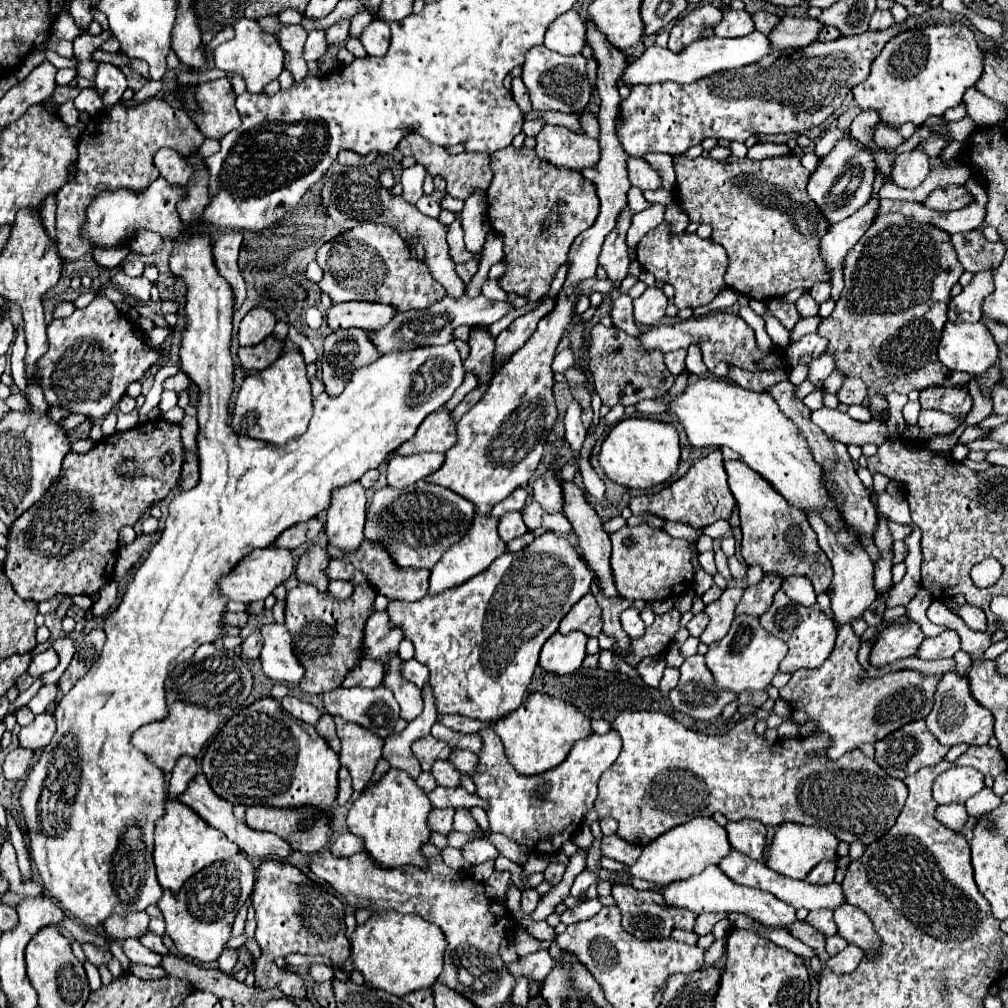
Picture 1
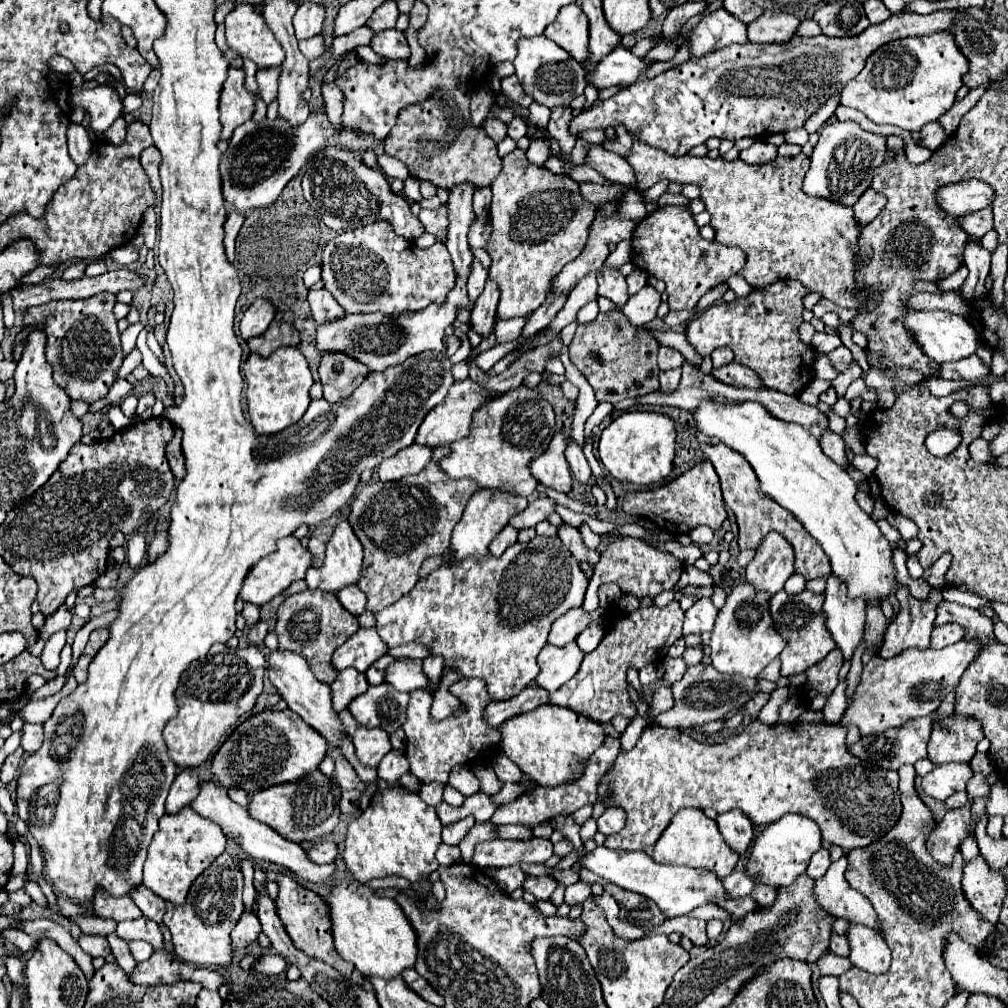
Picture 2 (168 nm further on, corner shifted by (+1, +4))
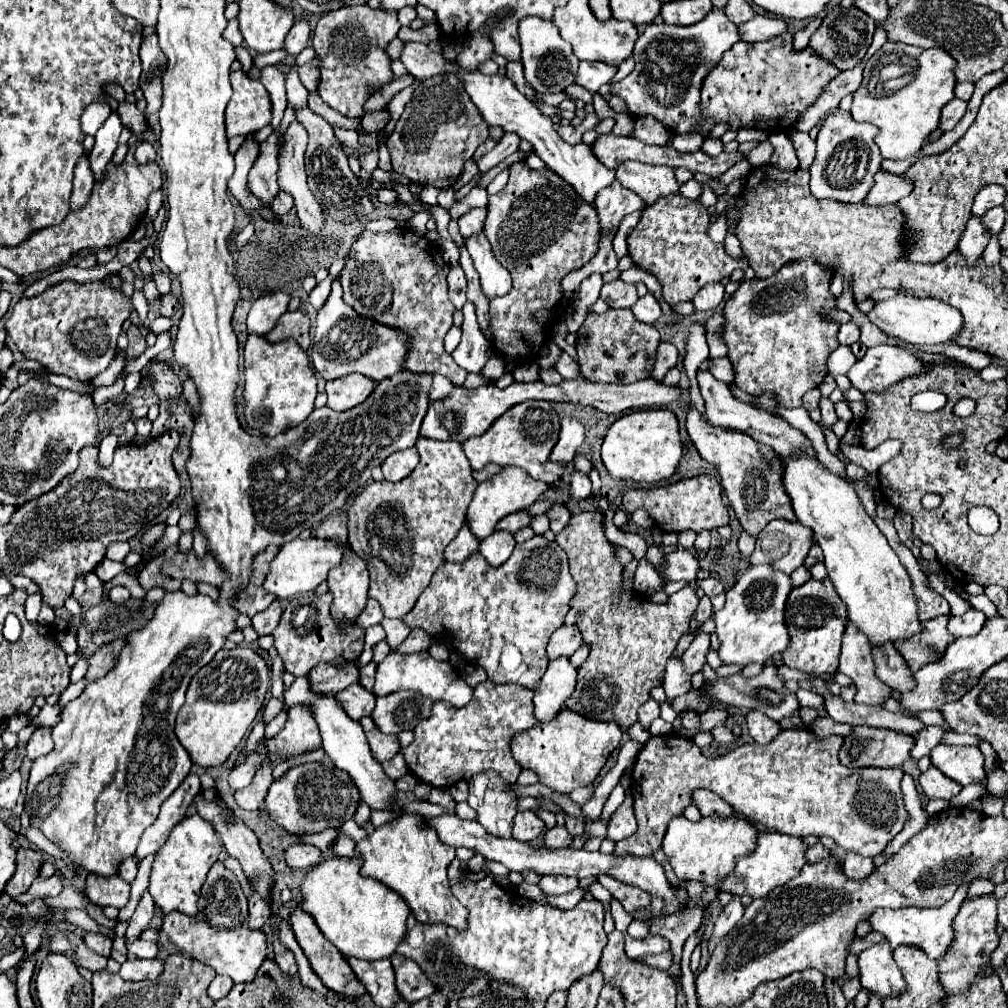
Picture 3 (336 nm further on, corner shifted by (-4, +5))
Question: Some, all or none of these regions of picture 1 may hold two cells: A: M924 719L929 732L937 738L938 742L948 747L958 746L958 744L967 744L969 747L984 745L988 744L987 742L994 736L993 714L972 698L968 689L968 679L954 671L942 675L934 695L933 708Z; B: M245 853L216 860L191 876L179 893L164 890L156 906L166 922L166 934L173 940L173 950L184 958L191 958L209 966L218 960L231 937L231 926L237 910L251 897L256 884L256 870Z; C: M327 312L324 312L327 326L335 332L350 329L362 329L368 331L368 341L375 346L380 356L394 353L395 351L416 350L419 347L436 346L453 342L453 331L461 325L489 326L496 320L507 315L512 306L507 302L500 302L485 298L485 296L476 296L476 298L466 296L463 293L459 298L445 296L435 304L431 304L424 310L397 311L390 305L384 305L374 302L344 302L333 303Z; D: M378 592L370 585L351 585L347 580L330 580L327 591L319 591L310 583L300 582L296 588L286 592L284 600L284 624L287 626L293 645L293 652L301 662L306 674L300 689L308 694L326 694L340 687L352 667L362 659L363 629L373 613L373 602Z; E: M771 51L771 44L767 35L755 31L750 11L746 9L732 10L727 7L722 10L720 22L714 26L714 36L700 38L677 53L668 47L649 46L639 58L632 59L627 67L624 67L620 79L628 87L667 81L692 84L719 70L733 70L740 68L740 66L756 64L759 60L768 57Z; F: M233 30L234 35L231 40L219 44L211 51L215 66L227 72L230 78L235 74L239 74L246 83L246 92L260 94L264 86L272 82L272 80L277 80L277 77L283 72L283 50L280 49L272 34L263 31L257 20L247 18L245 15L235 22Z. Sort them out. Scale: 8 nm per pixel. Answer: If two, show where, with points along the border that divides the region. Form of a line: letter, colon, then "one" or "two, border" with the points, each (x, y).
A: one
B: one
C: two, border (397, 311), (377, 329), (368, 331)
D: two, border (355, 587), (352, 593), (344, 600), (333, 597), (325, 591)
E: two, border (754, 32), (746, 36), (734, 38), (714, 36)
F: one

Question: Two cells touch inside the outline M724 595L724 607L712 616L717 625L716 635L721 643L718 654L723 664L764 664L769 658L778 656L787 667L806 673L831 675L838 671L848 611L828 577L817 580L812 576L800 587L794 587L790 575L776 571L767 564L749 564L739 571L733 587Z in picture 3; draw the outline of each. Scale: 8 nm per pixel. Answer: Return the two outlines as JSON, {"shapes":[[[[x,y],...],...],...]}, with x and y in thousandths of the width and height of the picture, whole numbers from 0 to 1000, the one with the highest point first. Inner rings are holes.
{"shapes":[[[[761,560],[742,561],[733,566],[733,571],[725,584],[718,587],[719,600],[706,613],[711,620],[710,630],[715,641],[712,644],[714,654],[719,660],[758,659],[763,653],[769,653],[783,642],[784,631],[779,616],[780,596],[788,584],[784,570],[770,566]]],[[[806,571],[803,576],[785,585],[780,596],[779,616],[784,638],[783,642],[772,650],[778,660],[800,668],[824,670],[831,666],[841,606],[821,572],[811,575]]]]}

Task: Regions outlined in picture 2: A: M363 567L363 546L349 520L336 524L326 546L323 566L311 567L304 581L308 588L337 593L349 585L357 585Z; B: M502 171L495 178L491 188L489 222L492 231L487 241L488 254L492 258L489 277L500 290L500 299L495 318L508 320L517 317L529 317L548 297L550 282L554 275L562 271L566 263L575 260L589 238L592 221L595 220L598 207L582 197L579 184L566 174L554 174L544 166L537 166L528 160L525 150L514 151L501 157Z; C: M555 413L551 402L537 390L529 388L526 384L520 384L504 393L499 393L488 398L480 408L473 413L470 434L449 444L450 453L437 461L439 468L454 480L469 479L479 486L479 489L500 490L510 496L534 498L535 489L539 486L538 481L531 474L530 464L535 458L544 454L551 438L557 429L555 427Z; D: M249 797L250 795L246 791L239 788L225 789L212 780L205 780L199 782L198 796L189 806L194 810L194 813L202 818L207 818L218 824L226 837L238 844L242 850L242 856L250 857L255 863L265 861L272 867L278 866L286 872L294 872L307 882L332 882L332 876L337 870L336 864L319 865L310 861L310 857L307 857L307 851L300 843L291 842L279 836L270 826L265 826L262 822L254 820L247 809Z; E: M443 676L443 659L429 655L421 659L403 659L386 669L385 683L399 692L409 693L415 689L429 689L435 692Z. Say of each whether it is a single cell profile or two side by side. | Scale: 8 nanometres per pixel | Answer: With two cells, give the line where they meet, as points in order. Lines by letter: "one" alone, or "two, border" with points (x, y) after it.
A: one
B: one
C: one
D: two, border (227, 789), (227, 795), (233, 801), (246, 808)
E: two, border (422, 660), (422, 671), (428, 678), (429, 688)

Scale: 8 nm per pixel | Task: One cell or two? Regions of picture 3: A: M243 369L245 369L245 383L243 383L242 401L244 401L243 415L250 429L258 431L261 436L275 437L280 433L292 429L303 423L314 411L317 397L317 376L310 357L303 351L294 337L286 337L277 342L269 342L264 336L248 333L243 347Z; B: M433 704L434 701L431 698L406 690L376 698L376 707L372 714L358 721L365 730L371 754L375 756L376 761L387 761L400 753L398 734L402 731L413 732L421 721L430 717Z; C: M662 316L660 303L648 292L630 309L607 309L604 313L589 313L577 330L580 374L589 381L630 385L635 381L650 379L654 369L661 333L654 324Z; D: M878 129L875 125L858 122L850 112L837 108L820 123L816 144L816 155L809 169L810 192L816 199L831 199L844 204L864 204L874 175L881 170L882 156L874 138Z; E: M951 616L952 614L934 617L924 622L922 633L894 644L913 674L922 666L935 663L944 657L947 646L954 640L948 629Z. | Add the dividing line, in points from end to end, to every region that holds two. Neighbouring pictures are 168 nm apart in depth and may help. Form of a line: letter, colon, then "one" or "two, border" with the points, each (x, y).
A: one
B: two, border (370, 716), (374, 724), (381, 731), (397, 735)
C: two, border (631, 308), (630, 311), (639, 321), (653, 324)
D: one
E: one

